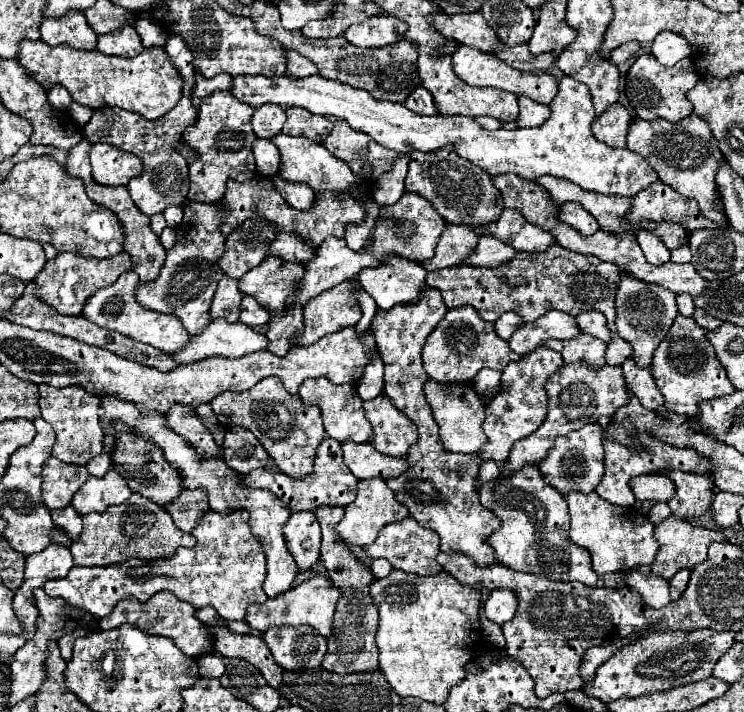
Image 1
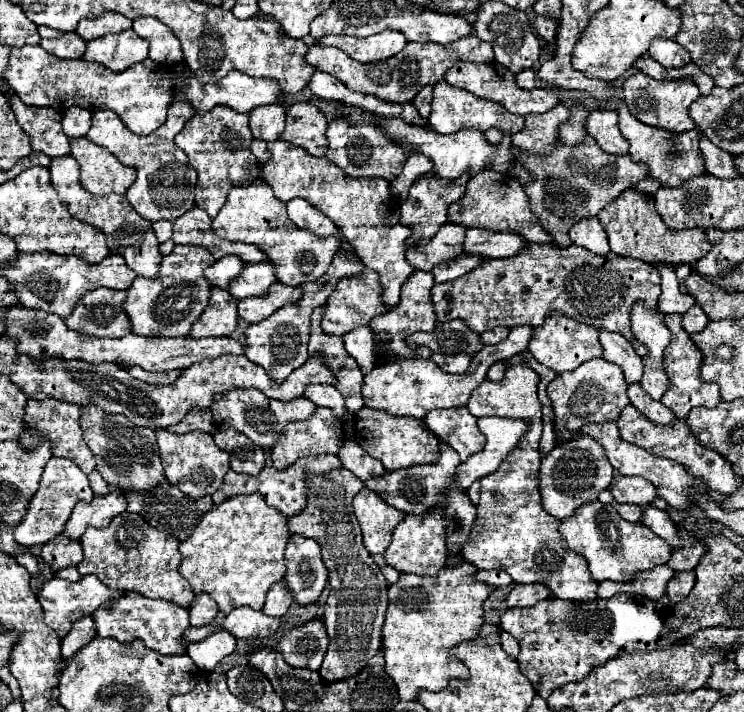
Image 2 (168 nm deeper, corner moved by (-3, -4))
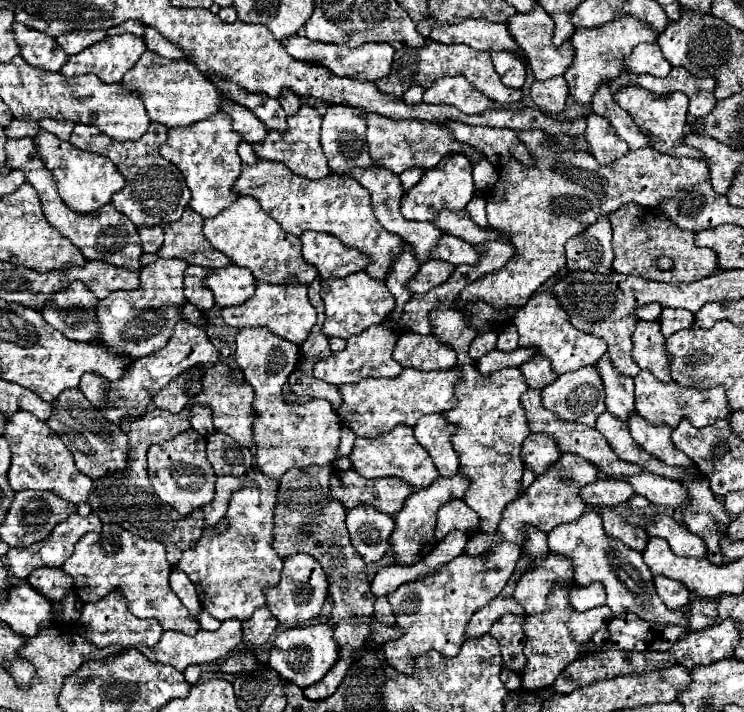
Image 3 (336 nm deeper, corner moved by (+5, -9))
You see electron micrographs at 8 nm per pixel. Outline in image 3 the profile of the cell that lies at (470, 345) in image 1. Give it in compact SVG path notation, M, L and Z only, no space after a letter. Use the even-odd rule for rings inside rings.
M402 333L394 347L394 359L402 367L414 367L420 371L434 369L452 369L456 365L456 351L444 343L440 343L434 335L416 335Z

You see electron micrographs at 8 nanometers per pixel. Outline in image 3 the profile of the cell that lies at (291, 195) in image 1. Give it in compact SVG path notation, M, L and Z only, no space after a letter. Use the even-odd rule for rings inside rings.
M304 231L300 235L300 241L304 259L318 269L322 279L346 277L350 273L362 271L368 263L368 257L356 253L356 249L342 245L330 233Z

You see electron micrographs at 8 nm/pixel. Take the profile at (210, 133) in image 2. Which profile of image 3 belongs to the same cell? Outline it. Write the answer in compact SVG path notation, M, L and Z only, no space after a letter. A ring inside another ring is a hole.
M220 113L188 127L170 129L168 141L160 147L160 155L164 155L182 171L186 185L192 191L190 207L204 219L216 217L238 199L238 193L232 187L242 171L242 161L236 153L240 141L240 135L232 129L232 119L226 113Z

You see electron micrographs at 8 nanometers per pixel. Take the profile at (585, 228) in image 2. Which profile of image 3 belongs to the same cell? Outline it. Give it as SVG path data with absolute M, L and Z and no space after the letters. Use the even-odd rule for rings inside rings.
M600 217L598 223L588 225L580 235L572 237L566 243L568 269L588 269L598 273L608 273L612 269L612 231L606 217Z

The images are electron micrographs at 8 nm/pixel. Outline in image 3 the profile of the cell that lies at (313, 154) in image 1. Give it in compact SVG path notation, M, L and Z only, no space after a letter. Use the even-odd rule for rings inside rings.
M262 159L256 165L242 165L242 173L236 179L234 189L238 191L238 195L256 197L260 201L260 207L268 215L272 215L272 219L276 219L284 231L292 235L300 235L306 229L326 231L338 237L344 245L364 253L370 259L366 273L372 279L384 281L390 273L392 263L404 251L404 239L380 227L374 215L370 193L348 175L330 173L324 179L304 179L288 171L284 163Z

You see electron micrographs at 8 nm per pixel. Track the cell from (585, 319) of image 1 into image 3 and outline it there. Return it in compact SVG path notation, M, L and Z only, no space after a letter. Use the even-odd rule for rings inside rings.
M608 353L600 357L598 373L604 381L608 411L622 421L628 421L628 415L634 411L634 379L628 375L620 375Z

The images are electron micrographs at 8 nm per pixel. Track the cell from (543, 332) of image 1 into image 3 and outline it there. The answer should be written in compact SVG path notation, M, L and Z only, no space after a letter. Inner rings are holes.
M460 367L448 371L418 371L402 369L396 377L368 377L354 385L340 385L344 407L338 411L344 425L352 427L356 435L376 437L392 427L406 423L410 427L426 413L446 413L456 407L458 399L454 387L460 383Z

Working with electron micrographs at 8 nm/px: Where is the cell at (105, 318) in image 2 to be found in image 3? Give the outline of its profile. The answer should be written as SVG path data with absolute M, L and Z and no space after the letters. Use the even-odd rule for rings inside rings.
M76 281L68 289L58 291L44 305L44 319L72 341L94 341L100 323L96 319L96 295Z

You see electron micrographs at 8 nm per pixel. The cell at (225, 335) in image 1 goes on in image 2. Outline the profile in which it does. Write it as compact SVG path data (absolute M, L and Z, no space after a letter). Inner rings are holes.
M20 304L10 306L6 314L6 330L4 336L16 338L16 350L30 356L34 362L44 362L48 358L60 358L60 360L84 360L92 364L100 362L114 362L120 368L128 366L140 366L148 372L170 372L170 370L184 370L204 358L218 358L222 354L244 354L244 346L238 344L238 340L222 336L222 338L146 338L128 334L124 338L96 338L96 336L84 336L70 330L62 318L56 318L56 314L44 314L42 310L24 308Z

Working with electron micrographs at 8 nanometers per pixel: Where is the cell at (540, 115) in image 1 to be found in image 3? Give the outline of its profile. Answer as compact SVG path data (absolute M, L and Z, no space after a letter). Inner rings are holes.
M530 129L530 131L518 131L518 139L530 151L532 165L526 167L518 159L510 159L504 167L500 167L498 183L494 185L492 193L486 199L488 223L500 231L506 231L512 237L512 245L516 247L518 255L516 259L512 259L512 263L506 263L500 271L488 273L482 279L468 285L458 297L460 305L466 301L486 301L486 303L492 303L494 307L508 307L508 305L524 307L530 295L538 287L542 287L550 277L554 277L560 269L566 267L566 255L564 255L566 241L578 235L584 227L596 223L598 217L604 217L616 211L620 205L628 201L640 203L642 207L656 207L660 199L672 197L678 189L708 181L708 165L704 161L690 159L690 157L670 157L652 147L628 151L624 157L616 159L614 163L600 167L592 157L592 153L572 151L576 143L572 135L562 133L556 137L548 137L544 131Z

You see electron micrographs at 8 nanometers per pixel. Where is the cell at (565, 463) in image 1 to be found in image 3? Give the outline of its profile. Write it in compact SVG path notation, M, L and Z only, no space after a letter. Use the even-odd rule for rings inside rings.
M564 453L556 463L552 463L542 475L536 477L536 481L516 499L508 505L508 511L504 513L504 519L500 521L500 527L496 529L496 535L484 535L484 533L472 533L468 537L464 553L476 557L482 551L486 551L492 545L498 545L502 541L512 541L520 545L524 541L524 525L532 523L540 527L544 533L550 533L556 525L572 523L580 519L586 511L586 501L580 497L580 489L584 485L590 485L596 479L596 467L586 461L584 457L576 453Z

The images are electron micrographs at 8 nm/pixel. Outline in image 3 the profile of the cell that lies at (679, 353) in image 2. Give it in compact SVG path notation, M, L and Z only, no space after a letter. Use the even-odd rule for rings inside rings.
M642 321L636 325L636 331L632 335L634 349L632 357L642 369L650 369L660 381L670 383L670 365L672 357L666 351L666 339L660 331L658 321Z

